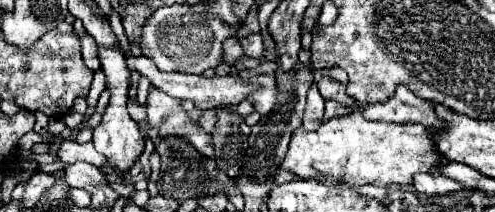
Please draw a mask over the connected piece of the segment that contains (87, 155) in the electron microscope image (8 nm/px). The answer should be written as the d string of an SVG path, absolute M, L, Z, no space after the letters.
M65 139L61 143L61 149L59 149L59 155L57 155L63 163L75 163L75 161L85 161L85 163L91 163L95 167L101 167L105 165L105 157L101 157L101 153L95 151L93 143L87 141L87 143L77 143L73 139Z

